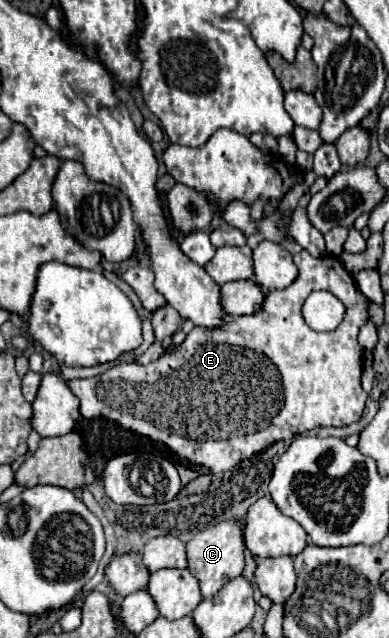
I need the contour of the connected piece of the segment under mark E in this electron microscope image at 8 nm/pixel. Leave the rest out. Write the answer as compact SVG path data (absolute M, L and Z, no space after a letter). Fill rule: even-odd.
M302 250L300 254L294 254L294 264L298 266L300 274L298 278L284 290L274 290L266 296L262 310L258 310L252 316L240 316L240 318L232 318L226 316L226 324L220 330L204 330L200 326L194 326L192 332L186 336L186 340L182 344L174 344L172 348L168 348L156 362L150 362L148 366L138 366L136 362L130 364L118 364L114 368L110 368L108 372L96 376L96 378L86 378L86 380L70 380L70 388L72 392L80 398L80 412L84 418L110 418L118 424L122 424L124 428L130 428L142 436L148 436L156 442L166 444L168 448L172 448L180 458L186 458L192 464L200 464L204 468L208 468L210 472L226 472L232 470L236 464L240 464L246 458L252 458L254 454L260 454L262 450L270 448L272 444L276 444L278 440L288 440L294 438L296 434L304 434L308 430L314 430L318 426L348 426L352 422L358 422L366 404L368 394L362 390L360 386L360 374L362 374L362 348L358 344L358 330L364 324L364 320L368 318L368 298L360 294L360 290L354 284L354 278L344 270L344 264L338 258L332 256L322 256L322 258L312 258L306 250ZM314 290L328 290L330 294L334 294L340 302L344 302L346 306L346 316L344 322L332 330L332 332L314 332L302 316L302 304L308 298L310 292Z

